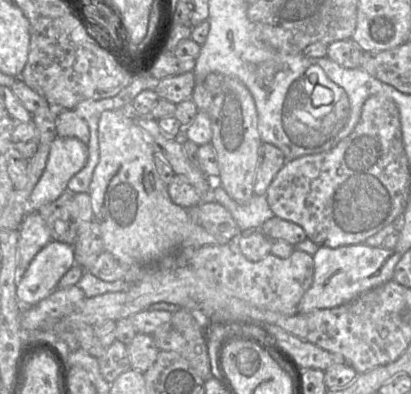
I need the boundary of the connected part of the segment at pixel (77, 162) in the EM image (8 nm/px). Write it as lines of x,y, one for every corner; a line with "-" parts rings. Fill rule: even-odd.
56,137
45,169
25,205
25,213
38,212
41,206
58,199
67,190
69,180
85,166
87,159
87,144
74,137

